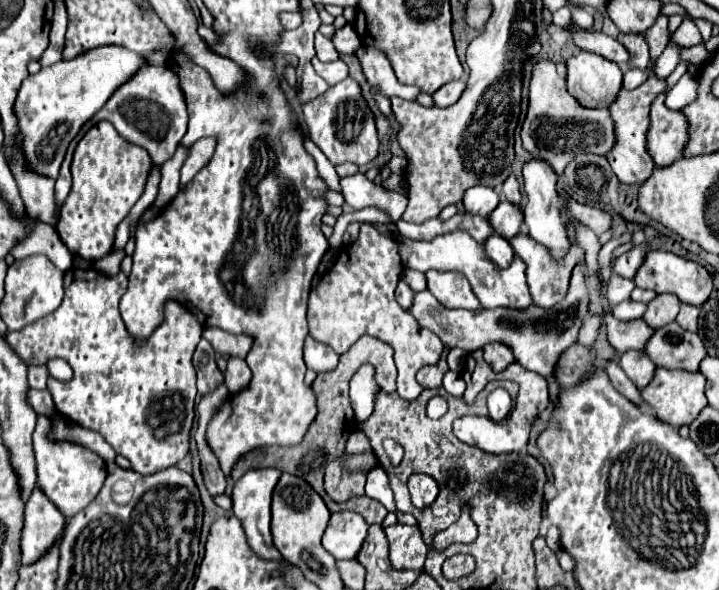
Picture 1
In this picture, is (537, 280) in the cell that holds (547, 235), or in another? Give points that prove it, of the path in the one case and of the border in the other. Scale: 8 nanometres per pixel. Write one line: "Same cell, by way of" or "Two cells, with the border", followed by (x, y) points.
Two cells, with the border (529, 236), (546, 247), (552, 259), (555, 259), (557, 262), (564, 259), (574, 243)

